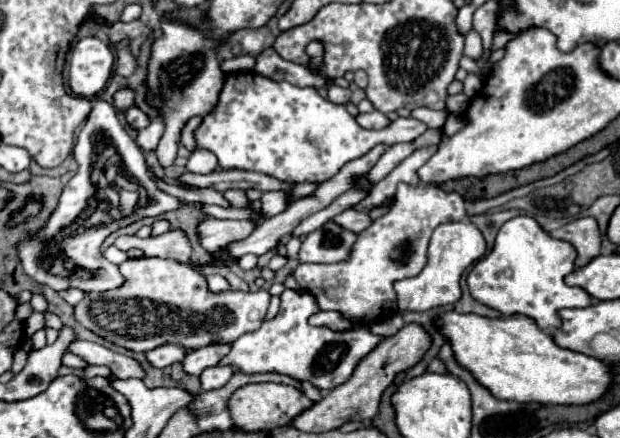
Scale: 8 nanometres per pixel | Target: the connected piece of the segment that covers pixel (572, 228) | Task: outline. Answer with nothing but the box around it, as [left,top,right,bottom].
[551,217,601,267]

